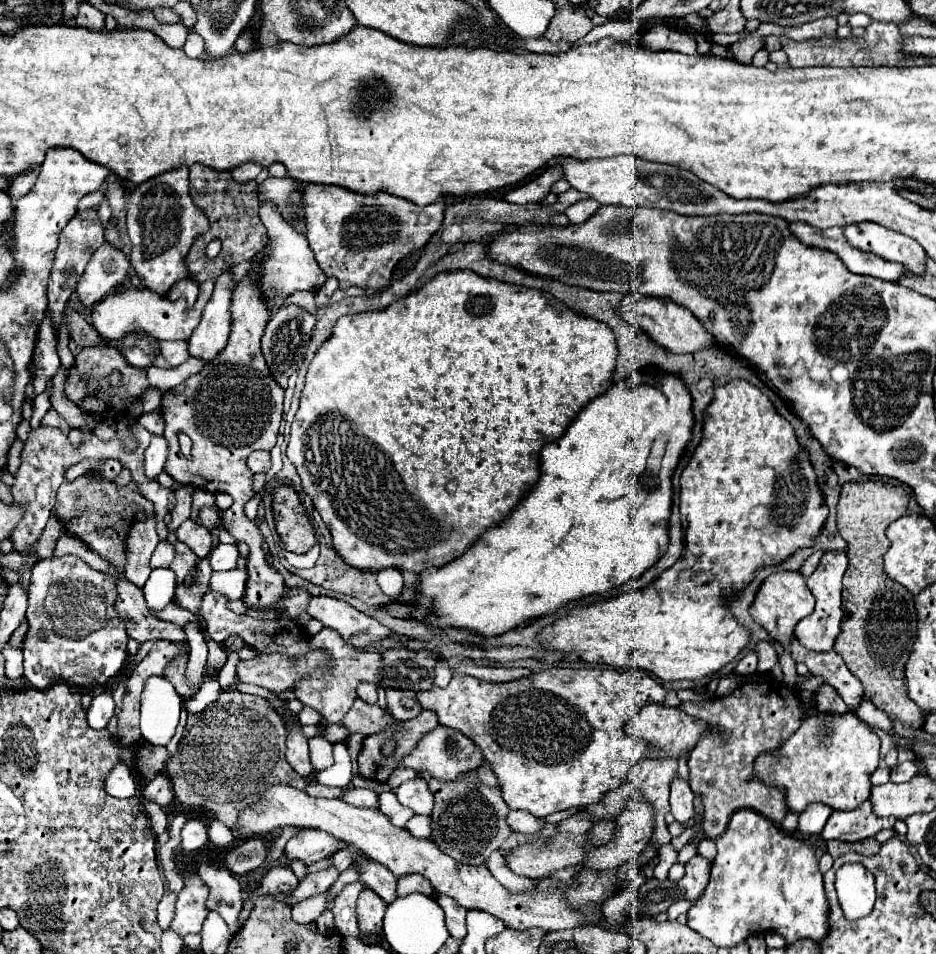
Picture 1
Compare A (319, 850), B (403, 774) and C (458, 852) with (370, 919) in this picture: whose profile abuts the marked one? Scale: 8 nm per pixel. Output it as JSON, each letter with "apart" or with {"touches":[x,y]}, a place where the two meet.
{"A":"apart","B":"apart","C":"apart"}

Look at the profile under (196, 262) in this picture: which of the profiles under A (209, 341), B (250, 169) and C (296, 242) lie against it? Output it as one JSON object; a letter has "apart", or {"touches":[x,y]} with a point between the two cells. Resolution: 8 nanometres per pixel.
{"A":{"touches":[222,271]},"B":{"touches":[239,181]},"C":{"touches":[263,224]}}

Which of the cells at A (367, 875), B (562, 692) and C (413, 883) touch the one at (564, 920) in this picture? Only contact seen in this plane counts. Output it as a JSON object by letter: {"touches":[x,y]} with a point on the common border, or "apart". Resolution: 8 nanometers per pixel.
{"A":{"touches":[380,863]},"B":"apart","C":{"touches":[424,877]}}

